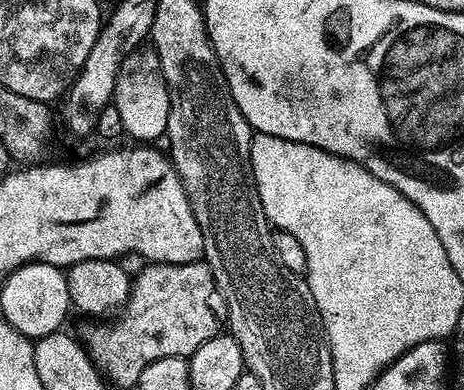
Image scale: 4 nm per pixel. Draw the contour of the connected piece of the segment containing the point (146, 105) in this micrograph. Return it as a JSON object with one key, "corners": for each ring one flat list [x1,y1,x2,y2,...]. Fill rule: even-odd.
{"corners":[[140,46,126,54,118,70,117,82,114,87,114,98,112,103,119,111,120,122,125,135,132,136,136,142,154,142,165,135,168,110,170,109,170,94,167,90,166,79,163,77,162,61,153,47]]}

